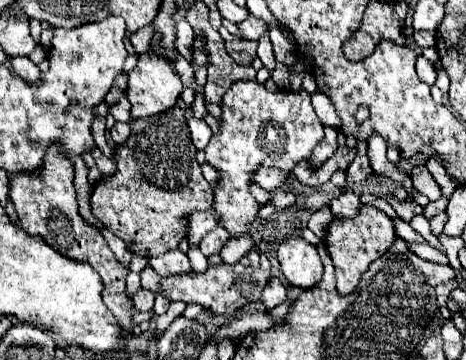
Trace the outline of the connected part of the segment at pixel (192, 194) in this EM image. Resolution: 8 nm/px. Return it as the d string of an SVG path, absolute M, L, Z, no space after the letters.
M179 99L179 103L177 103L171 111L165 111L163 115L155 115L155 117L151 117L151 119L133 121L133 123L131 123L131 135L129 135L127 143L123 143L123 145L119 145L119 147L115 149L115 153L117 153L117 171L115 171L115 175L109 177L109 179L97 181L95 187L93 187L93 193L91 193L91 211L93 211L93 215L95 215L97 219L101 219L103 223L107 223L107 229L109 229L113 235L117 235L119 239L123 239L125 245L127 245L127 249L129 249L131 253L141 255L141 257L157 257L157 255L163 255L163 253L169 251L169 249L177 249L179 243L181 243L181 239L185 239L185 235L187 235L187 219L189 219L195 211L207 211L207 209L213 205L213 189L211 189L209 183L203 179L201 167L199 167L199 163L197 163L197 159L195 159L197 149L195 149L195 145L191 143L189 127L187 127L187 121L185 121L185 117L183 117L183 109L185 109L185 103Z

